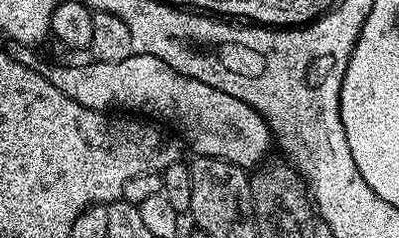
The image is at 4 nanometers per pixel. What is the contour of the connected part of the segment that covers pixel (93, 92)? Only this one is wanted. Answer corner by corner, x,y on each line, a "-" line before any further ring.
133,53
129,60
118,64
86,61
80,66
46,67
49,84
65,92
69,100
85,104
85,108
107,112
112,109
110,106
120,106
123,112
144,110
152,114
147,115
152,119
163,117
167,122
175,121
182,141
186,145
188,142
196,150
194,153
204,158
223,158
244,168
255,168
266,159
263,157
267,149
273,146
267,121
252,106
229,96
229,92
221,92
221,88
213,88
169,68
169,64
157,60
157,56

